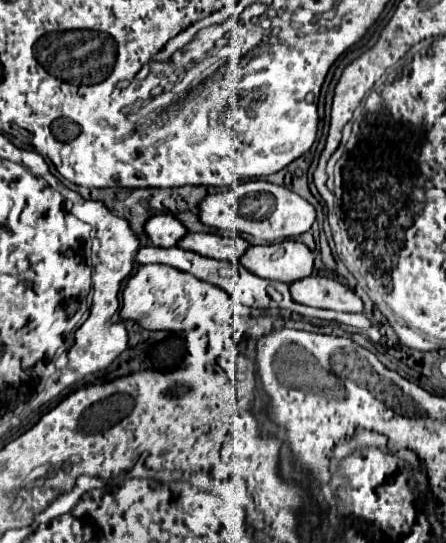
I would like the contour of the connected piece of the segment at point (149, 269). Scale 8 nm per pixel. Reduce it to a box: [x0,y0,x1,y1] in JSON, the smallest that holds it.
[120,263,228,331]

